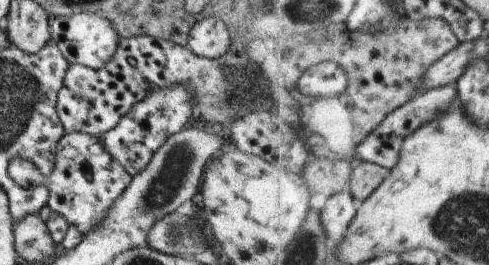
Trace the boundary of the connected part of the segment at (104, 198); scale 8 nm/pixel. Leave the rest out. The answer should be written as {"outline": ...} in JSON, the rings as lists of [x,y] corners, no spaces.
{"outline":[[[84,132],[65,133],[56,148],[55,158],[52,173],[43,181],[50,191],[47,205],[82,235],[87,234],[105,219],[111,205],[124,193],[133,176],[107,152],[99,138]]]}

